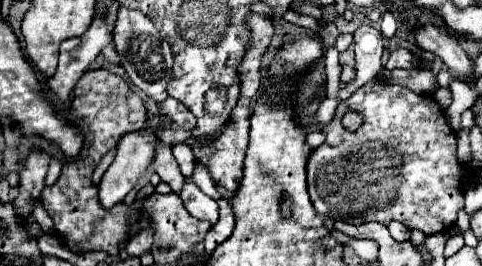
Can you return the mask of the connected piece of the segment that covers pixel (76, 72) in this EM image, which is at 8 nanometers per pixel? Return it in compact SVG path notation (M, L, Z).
M95 16L93 24L83 36L65 40L61 44L61 56L55 76L47 80L47 86L53 94L57 94L63 102L69 98L69 92L77 84L79 76L93 64L97 54L105 44L113 40L111 30L107 28L105 18Z

